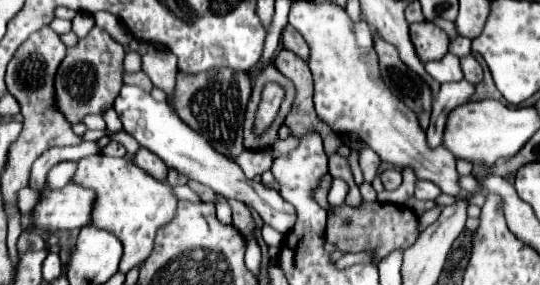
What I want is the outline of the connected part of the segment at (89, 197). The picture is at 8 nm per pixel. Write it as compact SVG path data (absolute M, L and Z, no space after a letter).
M65 185L41 197L33 207L33 227L41 233L73 231L89 225L95 193L79 185Z

